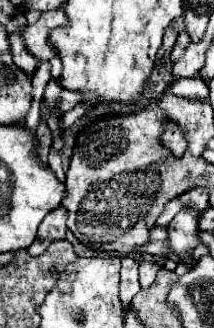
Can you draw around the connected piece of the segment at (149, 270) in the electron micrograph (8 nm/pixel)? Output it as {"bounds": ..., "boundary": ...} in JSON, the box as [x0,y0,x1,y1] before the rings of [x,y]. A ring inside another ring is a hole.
{"bounds":[140,260,162,288],"boundary":[[[142,260],[140,262],[140,286],[148,288],[156,280],[156,274],[158,274],[160,268],[162,266],[156,260]]]}

